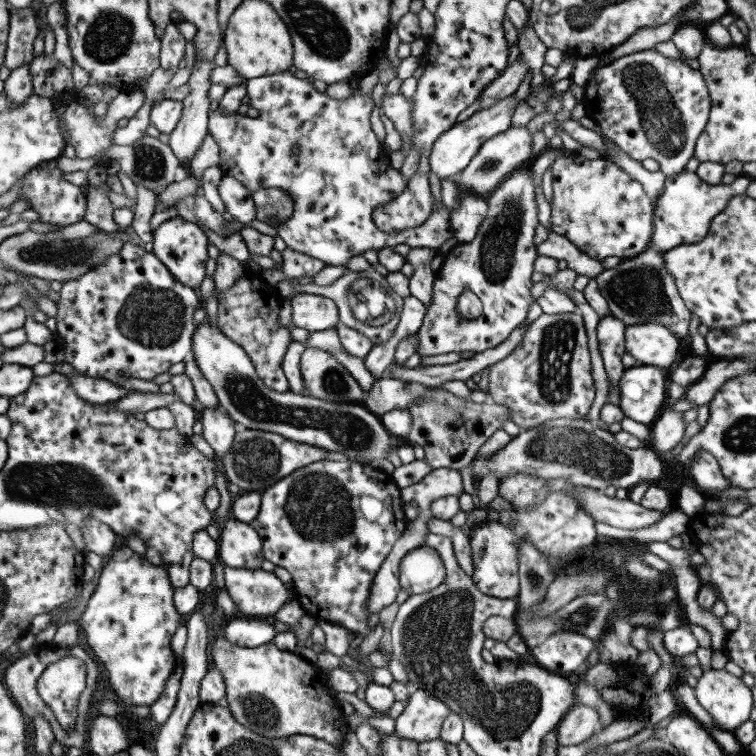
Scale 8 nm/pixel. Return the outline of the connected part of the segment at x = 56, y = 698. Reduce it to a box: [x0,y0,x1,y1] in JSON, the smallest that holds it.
[35,656,86,733]

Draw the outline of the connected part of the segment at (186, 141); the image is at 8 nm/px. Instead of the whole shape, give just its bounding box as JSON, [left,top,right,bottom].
[168,60,213,169]

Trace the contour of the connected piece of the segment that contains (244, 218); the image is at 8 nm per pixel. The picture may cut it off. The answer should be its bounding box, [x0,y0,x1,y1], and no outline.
[217,176,257,224]

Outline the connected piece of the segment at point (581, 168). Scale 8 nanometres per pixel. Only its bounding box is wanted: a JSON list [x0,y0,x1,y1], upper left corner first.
[549,153,654,261]

